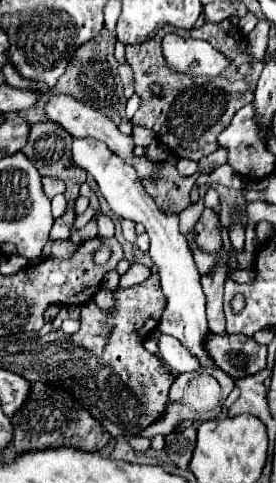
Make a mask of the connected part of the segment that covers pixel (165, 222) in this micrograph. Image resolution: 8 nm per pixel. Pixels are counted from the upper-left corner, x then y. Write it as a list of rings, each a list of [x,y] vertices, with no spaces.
[[[90,137],[74,139],[72,159],[74,159],[74,163],[78,163],[82,169],[86,169],[96,179],[100,193],[104,195],[104,199],[108,201],[110,209],[116,215],[120,215],[122,219],[132,219],[136,223],[142,223],[146,227],[146,233],[150,235],[148,255],[158,265],[162,291],[168,301],[162,311],[158,329],[166,335],[176,337],[200,361],[202,369],[218,367],[214,363],[214,359],[208,355],[208,351],[204,349],[206,337],[210,333],[208,325],[206,325],[206,299],[204,299],[200,275],[198,275],[196,263],[192,259],[192,253],[188,249],[188,243],[186,243],[184,235],[178,231],[178,213],[170,213],[170,215],[160,213],[154,199],[144,191],[136,169],[130,163],[126,163],[124,159],[120,159],[118,155],[114,155],[102,141],[90,139]]]

